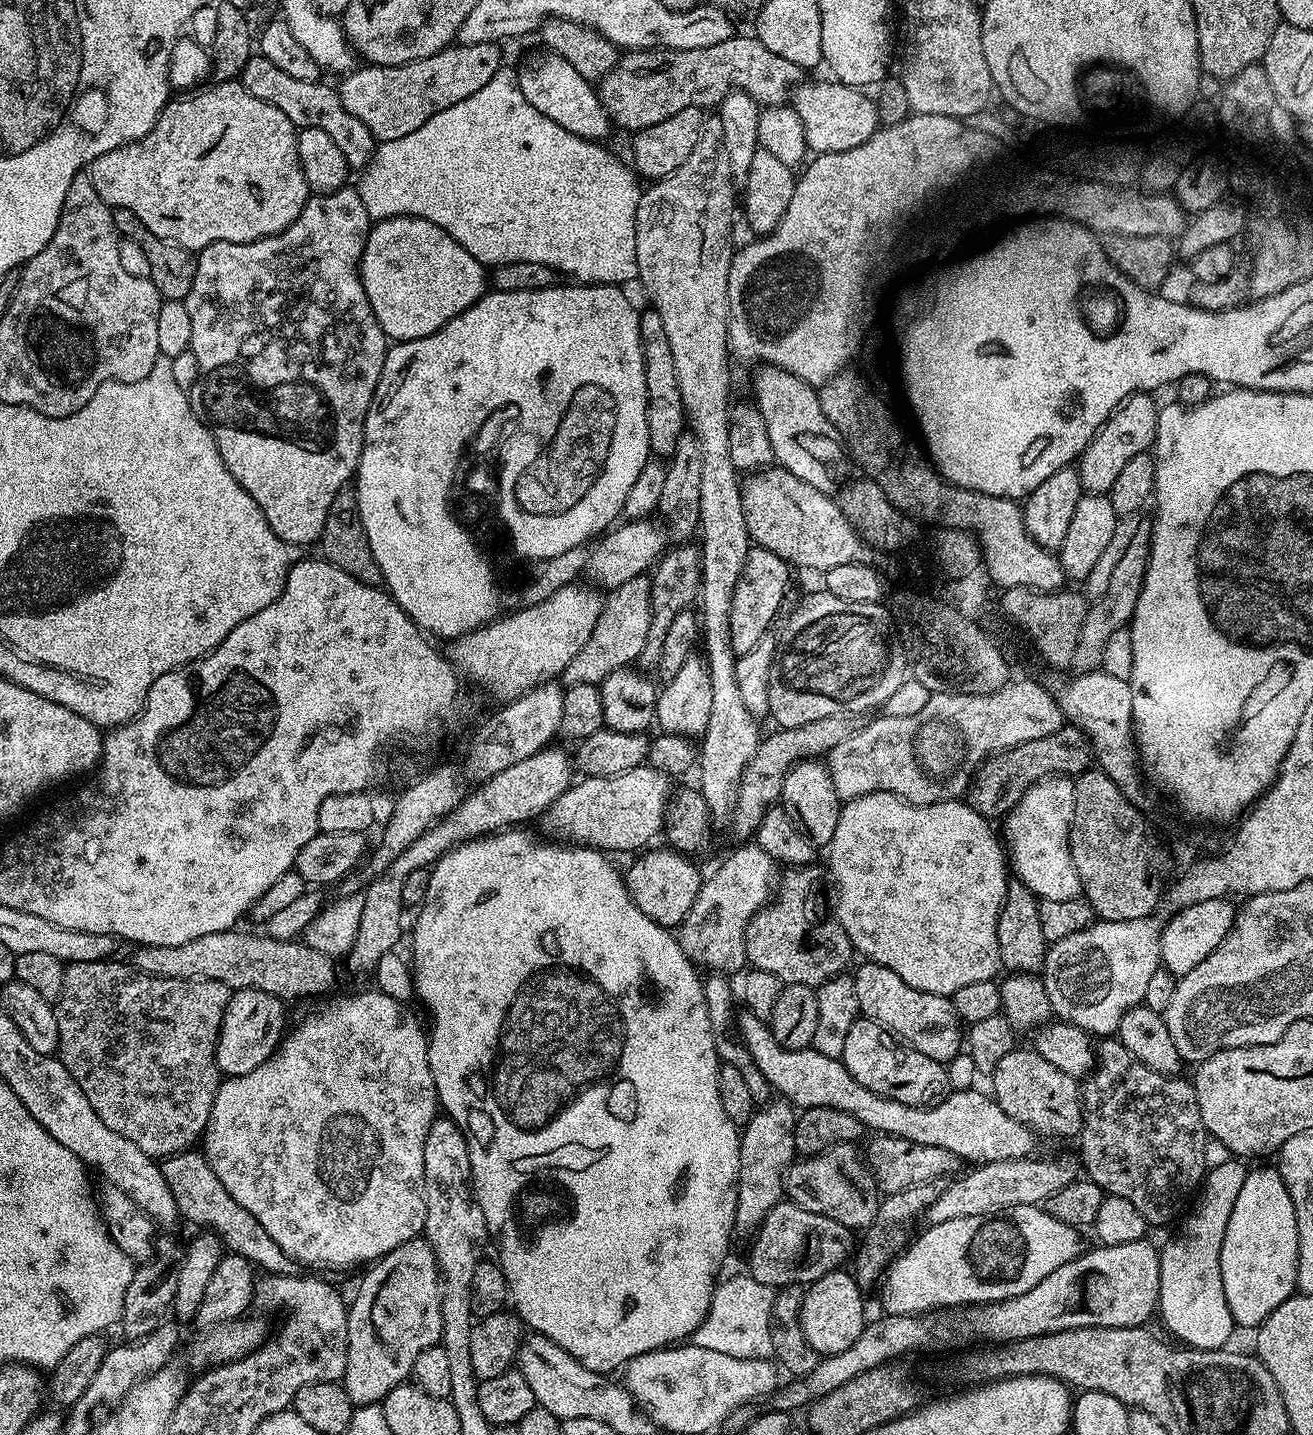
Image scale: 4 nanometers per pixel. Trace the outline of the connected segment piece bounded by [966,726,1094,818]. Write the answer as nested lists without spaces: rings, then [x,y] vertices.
[[[1065,726],[1046,738],[1036,738],[1034,742],[1026,742],[1017,748],[1008,749],[1007,752],[997,752],[996,755],[989,756],[972,777],[966,793],[966,803],[982,817],[1004,818],[1032,784],[1050,776],[1075,778],[1089,771],[1093,764],[1094,753],[1088,737],[1079,728]]]

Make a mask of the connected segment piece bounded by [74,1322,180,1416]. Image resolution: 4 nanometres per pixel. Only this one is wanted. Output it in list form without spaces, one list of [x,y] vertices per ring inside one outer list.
[[[165,1322],[150,1334],[141,1340],[131,1342],[120,1342],[120,1345],[109,1347],[106,1358],[102,1366],[98,1368],[98,1374],[94,1374],[94,1382],[90,1382],[86,1394],[77,1404],[74,1405],[74,1412],[80,1416],[88,1416],[96,1408],[99,1400],[112,1400],[119,1402],[124,1399],[125,1394],[134,1387],[134,1385],[149,1376],[152,1372],[157,1372],[164,1364],[173,1359],[172,1351],[176,1348],[176,1343],[180,1340],[180,1332],[175,1328],[177,1325],[172,1322]]]

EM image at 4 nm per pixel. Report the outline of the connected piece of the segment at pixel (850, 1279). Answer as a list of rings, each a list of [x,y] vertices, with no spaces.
[[[844,1271],[827,1272],[825,1276],[816,1280],[815,1283],[807,1285],[804,1293],[804,1301],[802,1302],[800,1312],[801,1328],[805,1332],[806,1342],[821,1357],[833,1356],[842,1350],[847,1350],[858,1338],[858,1334],[862,1334],[866,1323],[866,1317],[864,1317],[865,1293],[860,1285],[856,1283],[855,1275],[851,1271]]]

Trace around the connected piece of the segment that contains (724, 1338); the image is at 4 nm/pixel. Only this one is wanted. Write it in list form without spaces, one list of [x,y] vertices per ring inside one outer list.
[[[750,1274],[721,1279],[712,1291],[710,1310],[706,1318],[692,1333],[691,1343],[706,1350],[718,1350],[718,1354],[730,1354],[730,1358],[754,1358],[766,1360],[773,1355],[770,1336],[771,1306],[777,1289],[758,1282]]]

